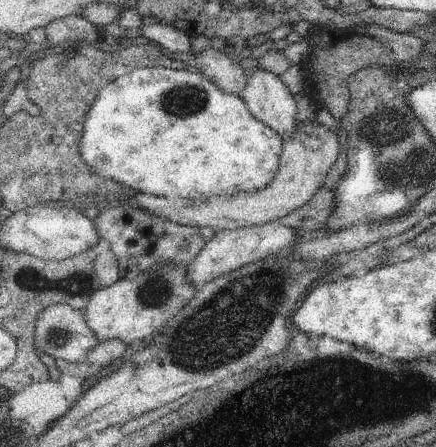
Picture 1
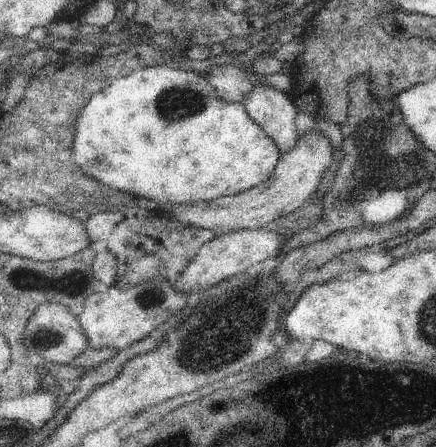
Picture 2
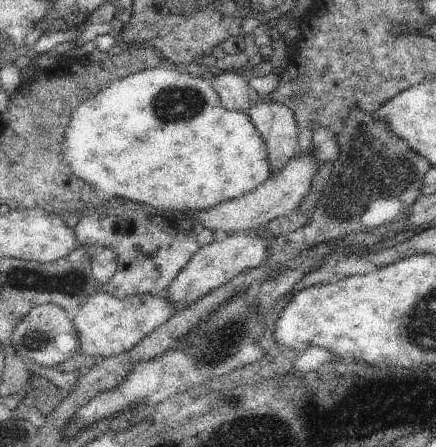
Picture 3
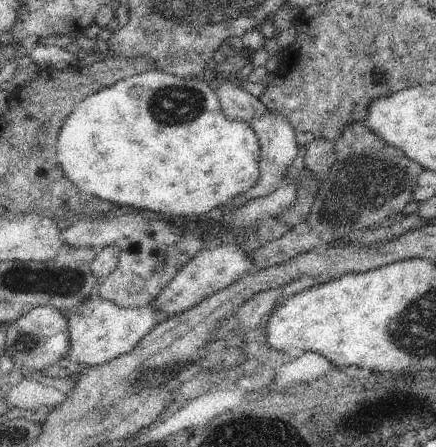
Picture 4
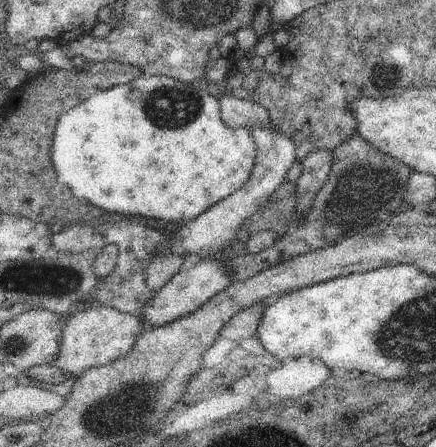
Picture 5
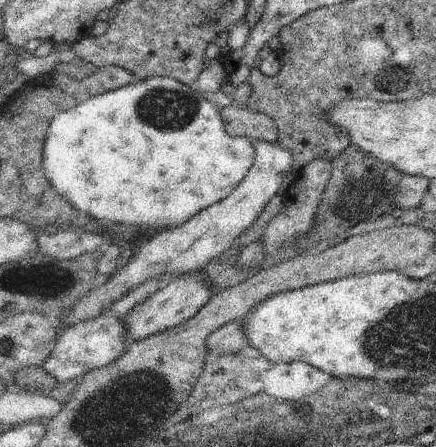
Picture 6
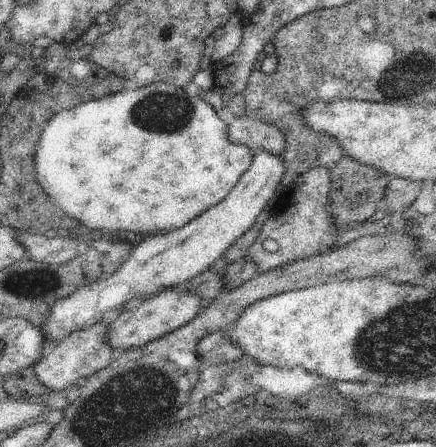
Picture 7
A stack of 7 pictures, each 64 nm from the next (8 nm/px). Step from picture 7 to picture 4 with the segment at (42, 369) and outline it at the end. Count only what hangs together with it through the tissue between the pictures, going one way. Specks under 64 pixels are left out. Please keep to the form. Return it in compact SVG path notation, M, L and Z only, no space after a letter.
M97 294L87 298L81 306L77 306L77 312L67 320L67 332L69 332L69 352L63 360L69 360L71 364L79 364L79 374L93 366L103 366L123 354L129 354L137 342L151 332L157 326L157 312L151 304L147 306L125 306L121 308L115 300L103 300Z

